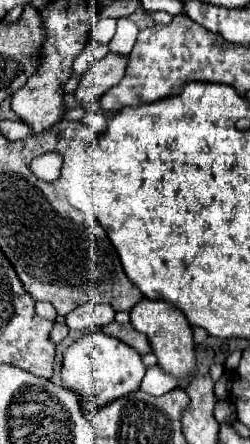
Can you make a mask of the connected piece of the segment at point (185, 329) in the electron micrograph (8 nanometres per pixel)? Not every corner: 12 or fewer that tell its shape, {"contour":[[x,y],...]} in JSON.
{"contour":[[168,302],[130,310],[158,364],[174,378],[196,368],[192,326]]}

